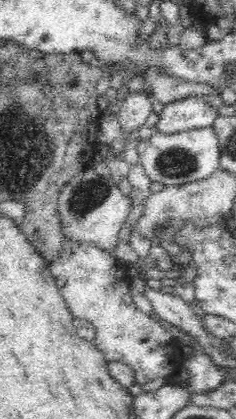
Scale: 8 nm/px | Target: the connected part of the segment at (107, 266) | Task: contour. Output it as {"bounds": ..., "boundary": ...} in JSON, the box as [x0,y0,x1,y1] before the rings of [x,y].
{"bounds":[47,238,184,385],"boundary":[[[64,238],[62,253],[53,260],[47,261],[52,277],[56,280],[58,289],[76,320],[86,320],[96,328],[93,340],[96,347],[104,352],[109,362],[124,362],[136,370],[136,383],[144,385],[154,379],[163,377],[170,380],[177,375],[184,360],[179,340],[159,325],[159,321],[152,320],[146,313],[142,313],[132,301],[130,284],[132,279],[126,271],[126,264],[116,257],[113,251],[103,249],[96,243],[79,243]]]}

